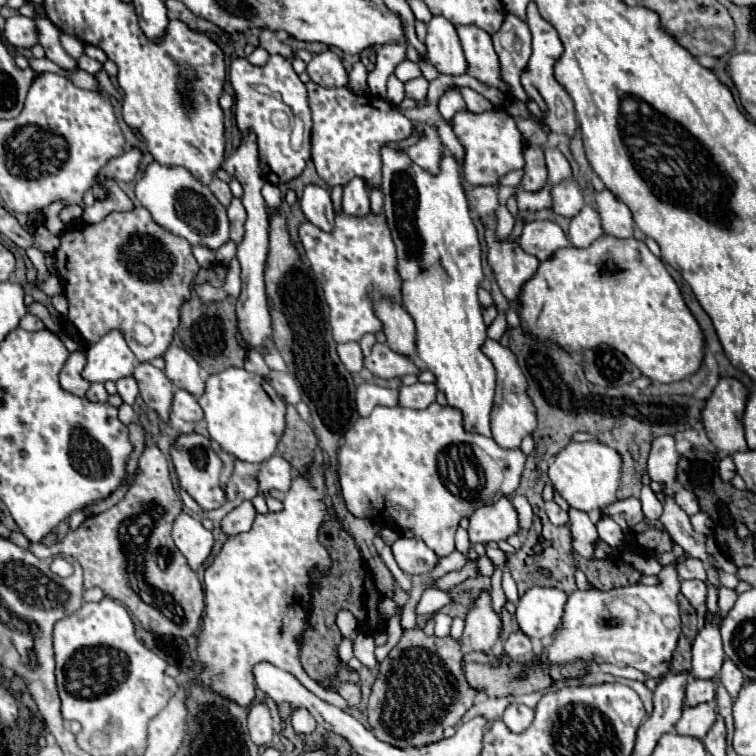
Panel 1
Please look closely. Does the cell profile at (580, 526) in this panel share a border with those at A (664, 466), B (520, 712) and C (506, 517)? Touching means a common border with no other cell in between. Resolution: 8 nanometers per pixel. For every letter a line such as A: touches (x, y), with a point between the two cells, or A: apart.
A: apart
B: apart
C: apart

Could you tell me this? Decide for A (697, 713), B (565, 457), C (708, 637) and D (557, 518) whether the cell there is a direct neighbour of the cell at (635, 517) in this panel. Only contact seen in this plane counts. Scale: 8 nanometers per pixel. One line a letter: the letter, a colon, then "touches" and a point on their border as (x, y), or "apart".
A: apart
B: touches (609, 504)
C: apart
D: apart

